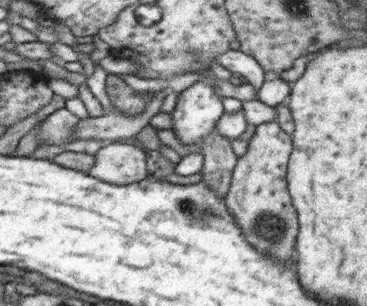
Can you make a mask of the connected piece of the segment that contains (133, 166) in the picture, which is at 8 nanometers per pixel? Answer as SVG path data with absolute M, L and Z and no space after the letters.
M120 142L106 143L94 155L94 158L96 159L95 165L91 167L89 174L103 181L117 185L127 185L150 177L147 173L145 152L135 145Z

